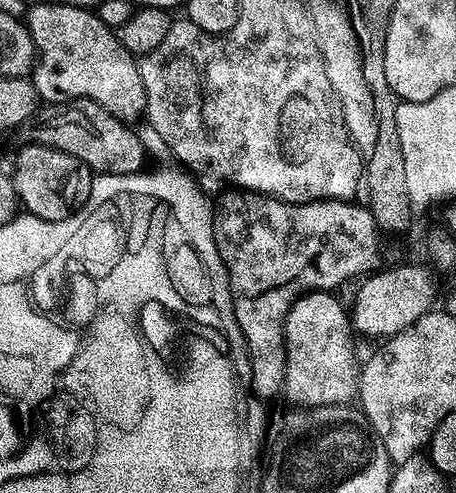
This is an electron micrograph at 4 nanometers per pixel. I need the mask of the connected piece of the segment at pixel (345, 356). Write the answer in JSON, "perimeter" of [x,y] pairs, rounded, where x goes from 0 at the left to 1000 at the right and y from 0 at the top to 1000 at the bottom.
{"perimeter":[[[680,590],[645,613],[627,645],[623,801],[662,830],[768,822],[785,797],[789,726],[776,714],[781,680],[761,625],[750,625],[737,600],[721,590]]]}

